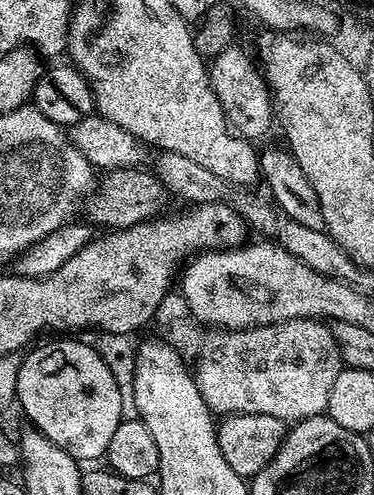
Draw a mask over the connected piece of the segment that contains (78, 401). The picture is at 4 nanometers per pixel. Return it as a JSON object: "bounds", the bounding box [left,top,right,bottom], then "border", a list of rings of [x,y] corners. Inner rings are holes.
{"bounds":[16,338,123,462],"border":[[[53,338],[50,344],[38,343],[21,361],[16,403],[21,403],[32,427],[42,432],[55,446],[67,450],[78,462],[100,461],[105,455],[111,437],[123,419],[119,386],[103,358],[92,343],[84,344],[81,338]]]}

